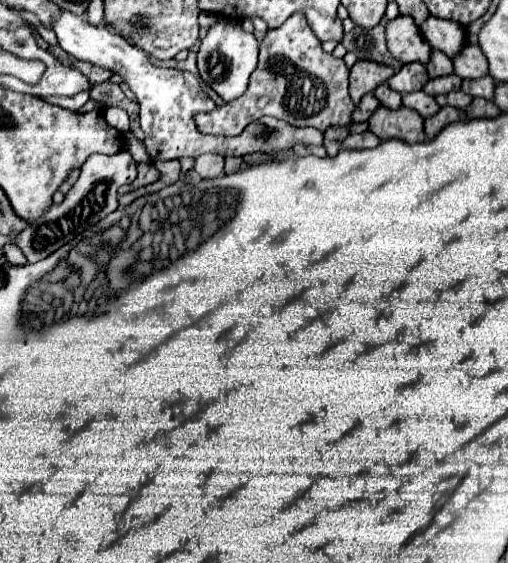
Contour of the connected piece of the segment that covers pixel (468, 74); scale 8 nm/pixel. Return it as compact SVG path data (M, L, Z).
M465 45L459 53L453 55L453 67L455 73L461 79L479 79L487 75L487 59L483 57L483 51L477 45Z

